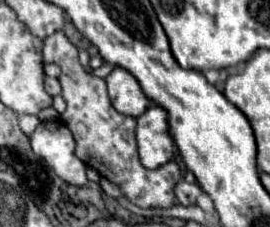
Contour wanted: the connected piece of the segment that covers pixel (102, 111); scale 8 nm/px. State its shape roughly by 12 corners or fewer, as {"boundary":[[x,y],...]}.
{"boundary":[[66,34],[44,38],[62,68],[60,120],[76,156],[140,208],[170,208],[176,162],[140,164],[136,118],[114,110],[104,78]]}

